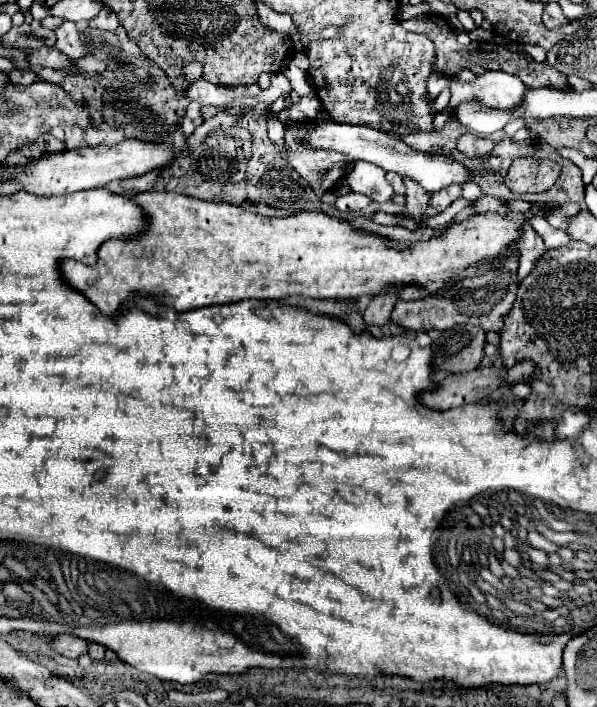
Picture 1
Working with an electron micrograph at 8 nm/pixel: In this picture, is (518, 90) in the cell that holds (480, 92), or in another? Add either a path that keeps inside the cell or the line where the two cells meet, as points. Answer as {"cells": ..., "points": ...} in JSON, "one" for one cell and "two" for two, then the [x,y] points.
{"cells":"one","points":[[499,88]]}

